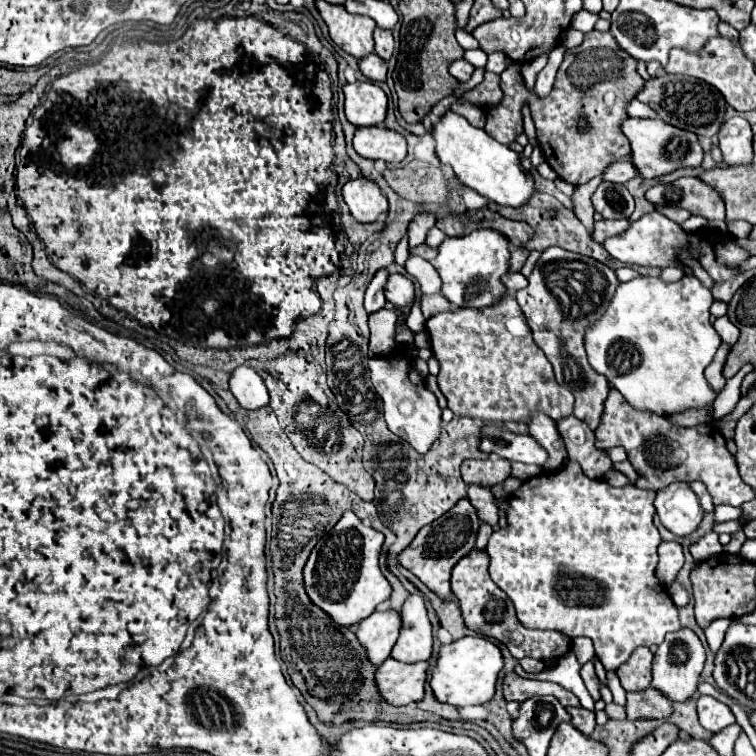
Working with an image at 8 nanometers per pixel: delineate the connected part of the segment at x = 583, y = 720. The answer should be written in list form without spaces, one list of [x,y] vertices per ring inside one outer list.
[[[567,708],[569,716],[571,716],[571,724],[585,736],[589,736],[595,728],[595,714],[585,710],[585,708]]]

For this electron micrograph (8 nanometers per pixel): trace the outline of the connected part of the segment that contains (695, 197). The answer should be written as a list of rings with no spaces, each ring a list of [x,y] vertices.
[[[679,178],[671,184],[659,184],[645,192],[651,204],[685,208],[707,220],[725,220],[725,204],[721,196],[699,178]]]

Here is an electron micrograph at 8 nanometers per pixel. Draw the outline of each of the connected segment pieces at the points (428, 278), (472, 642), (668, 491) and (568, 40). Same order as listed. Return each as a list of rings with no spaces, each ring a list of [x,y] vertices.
[[[409,256],[405,270],[415,278],[423,294],[439,294],[439,288],[441,288],[439,274],[427,260],[423,260],[421,256]]]
[[[465,636],[457,642],[439,648],[437,664],[431,672],[431,690],[435,698],[443,704],[451,706],[469,706],[469,704],[485,704],[495,694],[497,674],[503,668],[501,650],[483,636]]]
[[[673,482],[671,486],[659,490],[655,510],[661,518],[661,524],[677,536],[689,536],[695,532],[705,514],[697,494],[687,482]]]
[[[567,28],[567,30],[563,32],[561,44],[563,44],[565,48],[577,48],[581,42],[583,42],[583,32],[577,32],[575,28]]]

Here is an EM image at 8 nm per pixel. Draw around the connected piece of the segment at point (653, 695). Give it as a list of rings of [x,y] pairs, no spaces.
[[[653,688],[645,692],[629,692],[625,708],[629,720],[655,720],[669,718],[673,714],[671,702]]]

